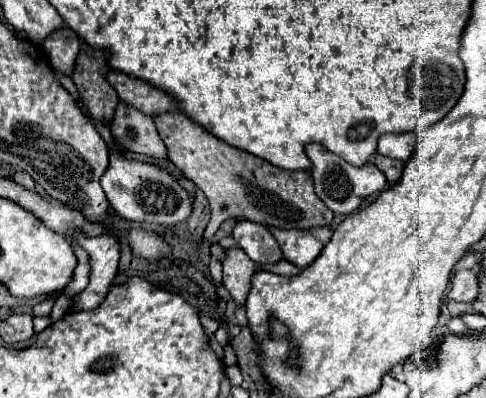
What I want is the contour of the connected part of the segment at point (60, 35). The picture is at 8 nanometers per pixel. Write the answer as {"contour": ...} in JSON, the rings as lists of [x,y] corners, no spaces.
{"contour":[[[68,26],[58,28],[44,40],[44,48],[46,48],[50,64],[56,70],[70,76],[70,66],[74,66],[74,58],[80,50],[78,34],[74,30],[70,30]]]}

